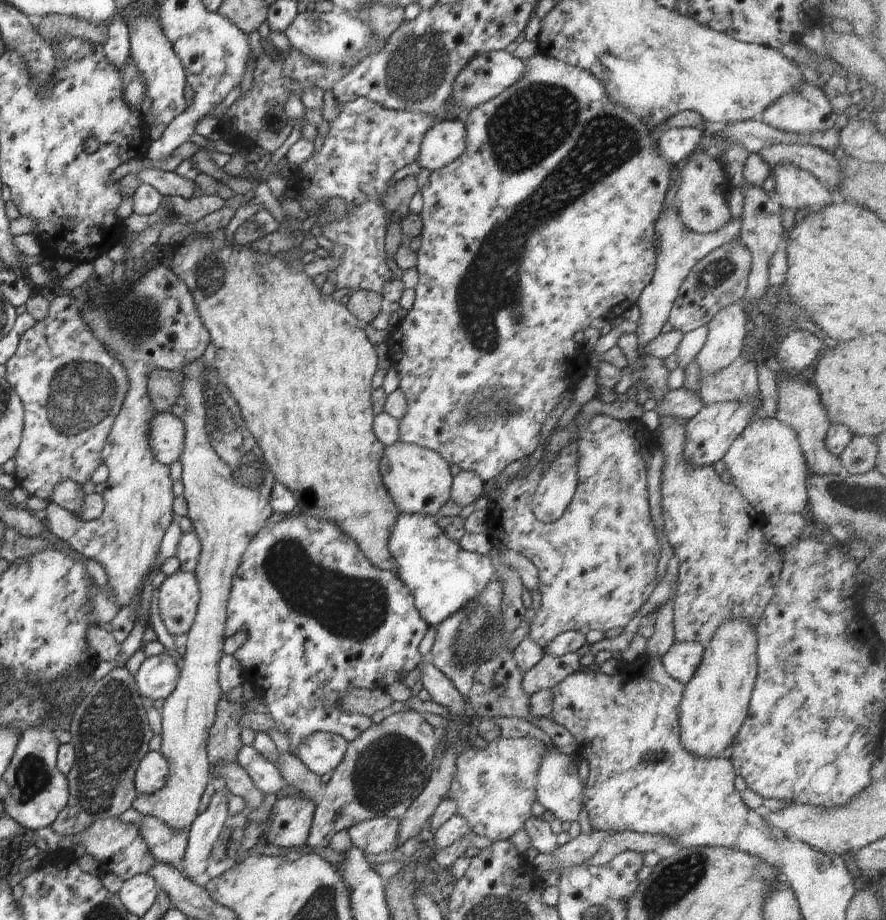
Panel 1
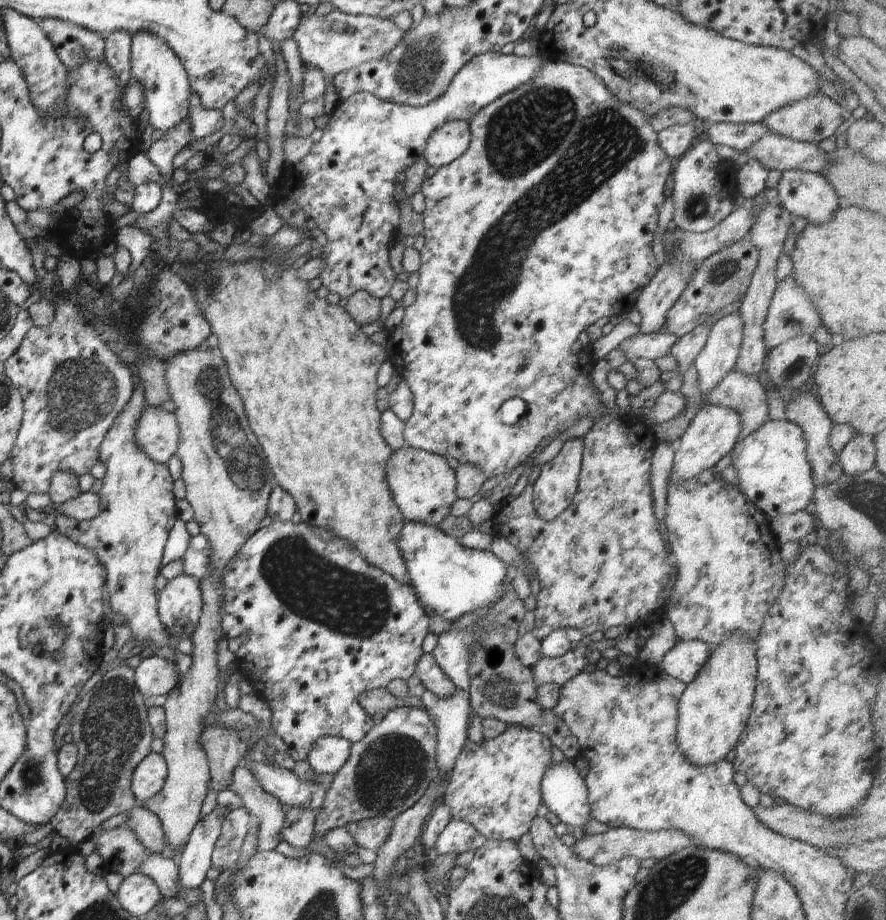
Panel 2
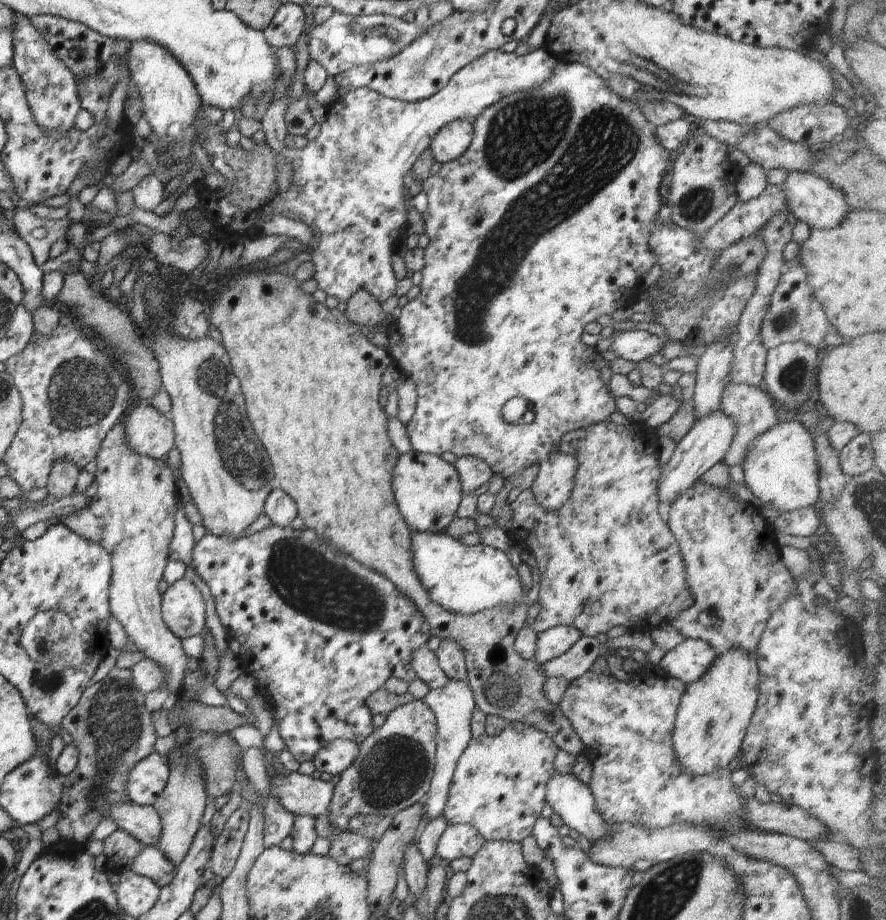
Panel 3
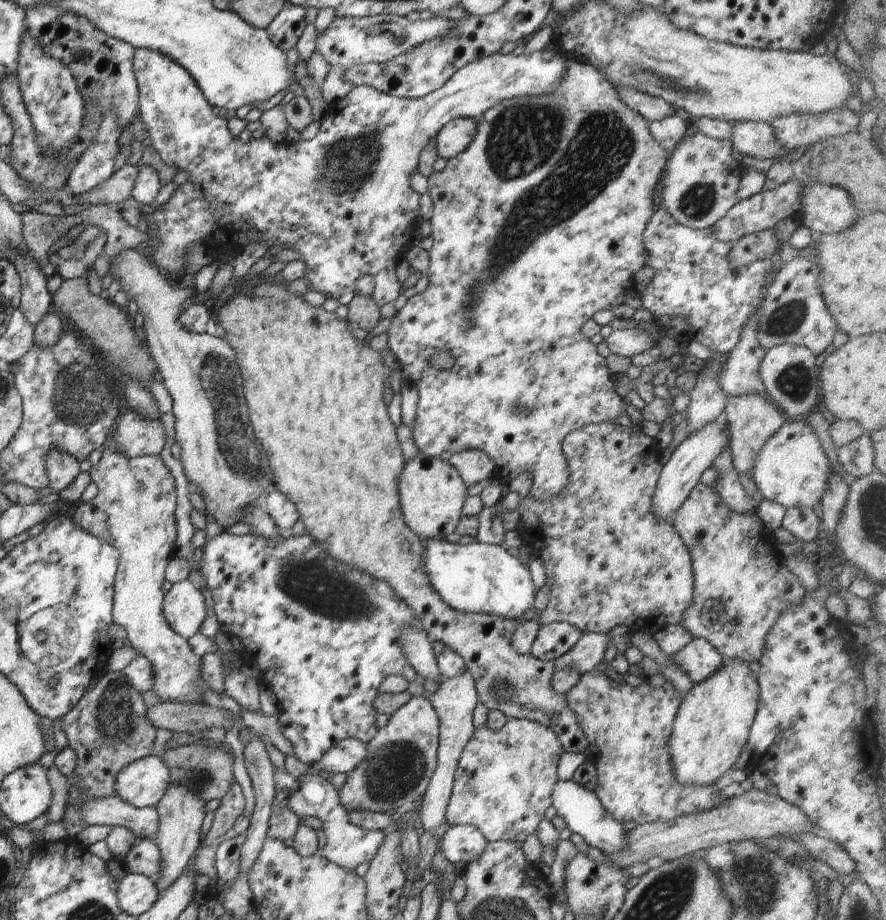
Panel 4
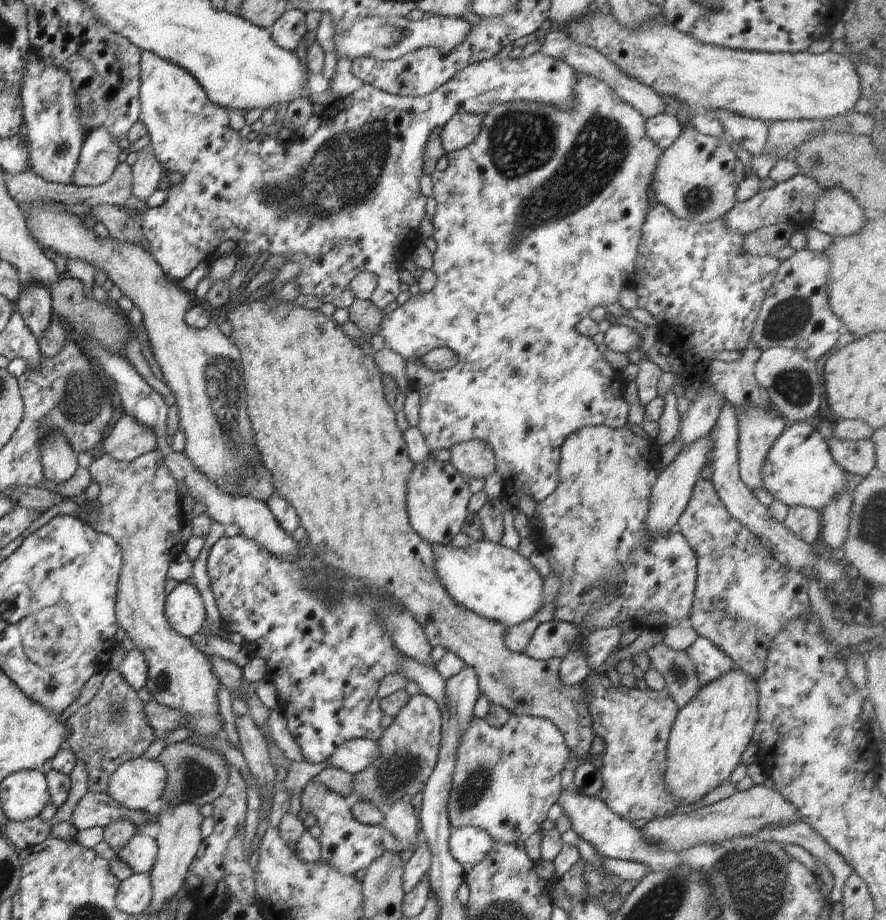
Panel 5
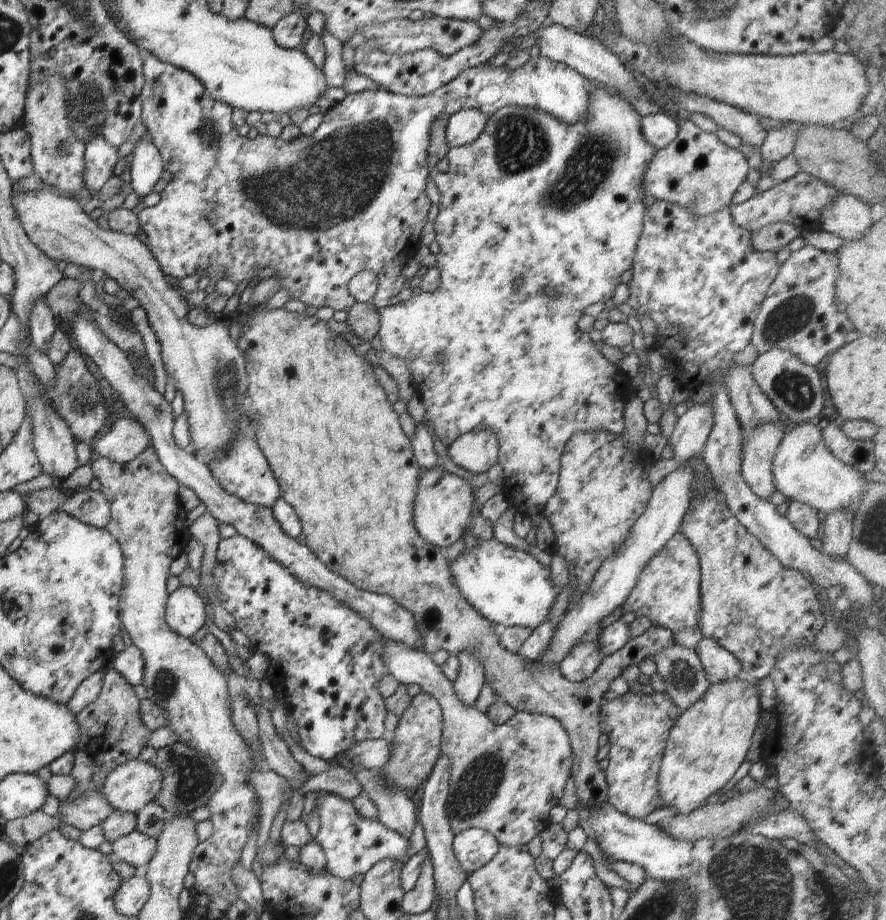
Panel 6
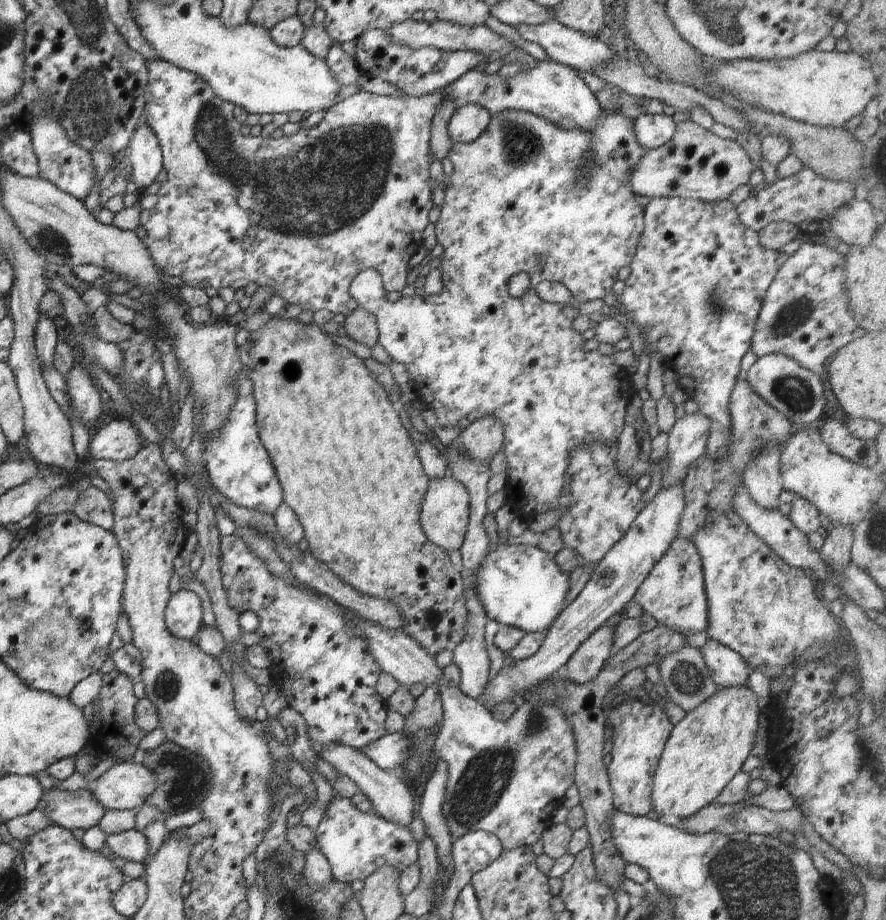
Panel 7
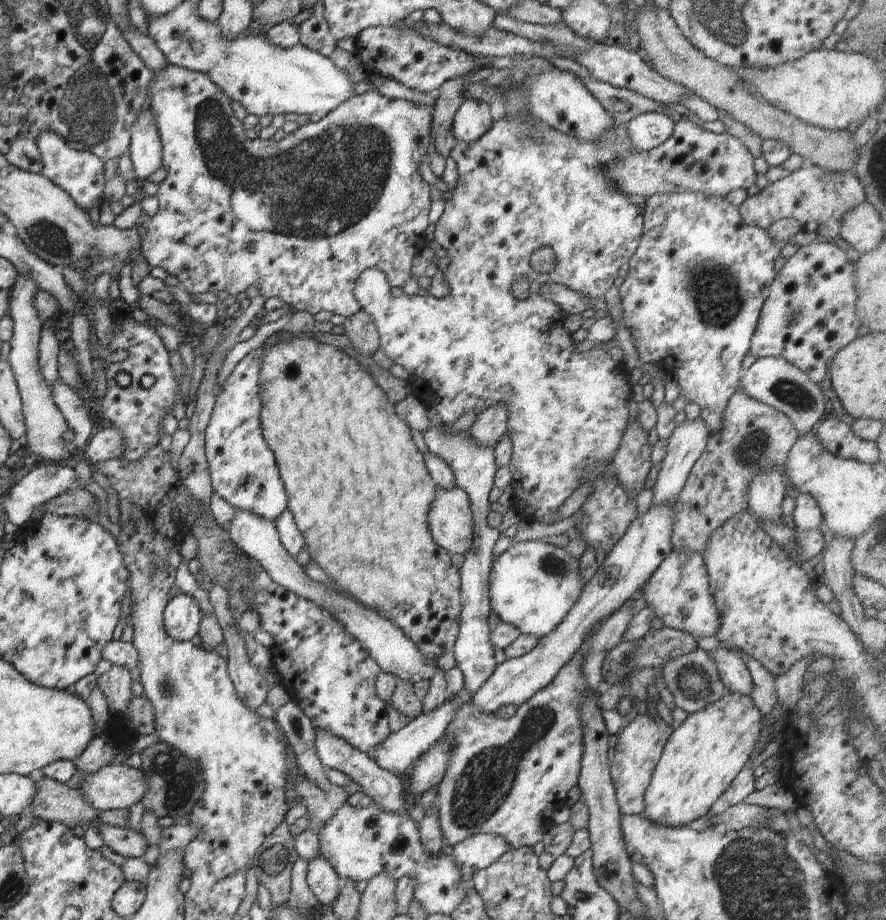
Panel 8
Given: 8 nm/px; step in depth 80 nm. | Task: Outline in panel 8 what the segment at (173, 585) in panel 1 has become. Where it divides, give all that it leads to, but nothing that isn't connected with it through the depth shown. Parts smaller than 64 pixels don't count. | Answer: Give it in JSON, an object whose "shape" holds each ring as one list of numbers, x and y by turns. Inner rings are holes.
{"shape":[[181,592,168,601,163,621,168,636,175,641,190,641,199,633,203,616,198,601]]}

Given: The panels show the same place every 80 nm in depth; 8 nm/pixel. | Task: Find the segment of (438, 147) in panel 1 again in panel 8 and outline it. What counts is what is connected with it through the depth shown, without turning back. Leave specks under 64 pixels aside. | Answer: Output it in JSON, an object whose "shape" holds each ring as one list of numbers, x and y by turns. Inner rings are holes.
{"shape":[[465,99,454,115,452,130,458,142,471,143,484,136,492,123,488,103]]}

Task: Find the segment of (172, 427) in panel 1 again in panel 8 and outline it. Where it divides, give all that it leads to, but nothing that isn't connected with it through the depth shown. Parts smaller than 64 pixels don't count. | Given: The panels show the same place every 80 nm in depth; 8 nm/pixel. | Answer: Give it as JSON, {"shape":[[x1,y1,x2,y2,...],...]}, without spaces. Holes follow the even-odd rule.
{"shape":[[104,425,102,430,89,438,82,450,83,456,90,464,120,458,124,454,122,440,124,438,120,436,120,430,116,430,112,425]]}

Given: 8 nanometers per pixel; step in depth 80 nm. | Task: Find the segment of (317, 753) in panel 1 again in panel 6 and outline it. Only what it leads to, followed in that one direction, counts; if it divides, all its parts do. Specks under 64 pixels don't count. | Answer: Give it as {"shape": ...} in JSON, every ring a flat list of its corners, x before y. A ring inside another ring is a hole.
{"shape":[[383,739,364,740,360,744,354,744,346,752,346,758,354,766,364,766,364,768,384,768,384,764,390,758,390,742]]}

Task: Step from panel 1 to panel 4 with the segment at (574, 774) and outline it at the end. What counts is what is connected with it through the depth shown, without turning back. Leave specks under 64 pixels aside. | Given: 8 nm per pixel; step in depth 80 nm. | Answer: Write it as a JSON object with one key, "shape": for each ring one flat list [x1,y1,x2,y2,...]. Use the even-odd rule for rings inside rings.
{"shape":[[572,779,558,781,551,792,551,804,557,810,558,816,566,821,567,827,572,832,577,832,585,839,588,845,598,848,604,854,612,854,627,845,627,832,603,806,598,797,584,786]]}

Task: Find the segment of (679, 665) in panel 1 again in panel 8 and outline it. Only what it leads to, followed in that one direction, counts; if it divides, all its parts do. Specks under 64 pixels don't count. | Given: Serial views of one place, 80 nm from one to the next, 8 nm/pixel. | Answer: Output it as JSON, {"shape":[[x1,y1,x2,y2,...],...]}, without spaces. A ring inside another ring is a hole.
{"shape":[[717,648,707,652,716,665,722,684,730,693,751,696,752,677,746,663,734,649]]}

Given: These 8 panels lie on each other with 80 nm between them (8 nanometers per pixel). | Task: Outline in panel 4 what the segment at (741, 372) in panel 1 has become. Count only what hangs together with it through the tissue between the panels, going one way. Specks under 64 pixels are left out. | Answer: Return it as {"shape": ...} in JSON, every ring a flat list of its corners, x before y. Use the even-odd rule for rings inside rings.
{"shape":[[742,393,735,397,727,397,723,419,729,429,729,451,734,468,738,473,751,479,753,464,763,444,785,422,784,415,770,400,760,395]]}

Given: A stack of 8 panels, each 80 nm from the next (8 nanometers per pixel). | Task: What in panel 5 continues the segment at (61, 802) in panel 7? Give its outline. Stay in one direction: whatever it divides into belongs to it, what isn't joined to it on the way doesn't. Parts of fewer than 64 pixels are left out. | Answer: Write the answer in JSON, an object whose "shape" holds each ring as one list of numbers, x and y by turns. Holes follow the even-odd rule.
{"shape":[[88,792,76,804,69,821,78,831,104,828,118,820,130,820,134,826,146,826,150,820,144,811,120,806,107,793]]}

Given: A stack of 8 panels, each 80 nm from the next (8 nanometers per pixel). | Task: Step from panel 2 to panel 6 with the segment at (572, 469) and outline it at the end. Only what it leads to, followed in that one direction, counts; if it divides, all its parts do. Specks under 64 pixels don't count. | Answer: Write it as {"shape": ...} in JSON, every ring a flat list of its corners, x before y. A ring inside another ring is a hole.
{"shape":[[586,80,586,86,588,89,588,98,590,98,590,114,588,116,584,116,584,120,580,120,580,122,576,122,576,124,564,124,564,122,560,122,560,120,556,120,554,116,550,116,550,114,544,114,542,110,530,110,530,108,520,108,520,107,510,107,505,106,504,108,500,108,496,113,493,113,488,117,488,122,486,122,486,128,484,132,480,134,480,137,473,141,471,144,465,146,458,146,449,150,446,156,446,160,450,163,450,170,448,172,440,172,438,168,432,168,429,172,429,177,434,184,438,187,440,193,440,203,438,216,436,216,436,220,434,221,434,229,436,231,436,241,440,245,440,252,435,255,437,264,435,268,440,270,440,287,431,293,422,293,419,296,412,295,410,300,406,300,406,302,401,301,396,306,388,306,377,309,378,315,380,316,380,331,378,332,378,338,382,342,382,348,388,354,392,356,396,356,396,358,400,358,400,360,404,360,407,364,407,368,410,370,410,375,412,376,412,381,416,384,416,388,418,388,418,392,420,392,421,402,424,408,426,408,425,412,425,421,428,422,428,426,434,426,434,434,440,438,440,444,445,446,446,448,456,440,456,438,460,438,462,434,466,434,466,432,480,432,480,428,482,430,490,430,490,432,494,432,496,434,496,440,499,443,499,456,497,463,500,464,500,468,504,470,504,475,512,474,510,478,506,478,503,480,502,485,502,493,512,502,518,502,518,504,524,504,524,506,536,507,541,509,544,507,544,504,548,503,548,500,556,494,556,490,559,487,560,482,560,466,561,466,561,457,564,452,564,446,568,444,568,440,571,440,574,434,580,434,580,432,610,432,614,434,621,434,624,432,624,410,626,409,627,400,630,397,630,394,633,391,633,386,631,382,626,376,622,373,620,369,617,368,616,365,612,364,612,362,608,362,604,356,601,356,601,353,596,348,593,341,590,339,590,336,586,333,581,332,577,329,577,323,580,318,583,316,584,310,586,310,587,306,592,306,597,302,605,303,606,300,609,300,615,293,616,286,620,283,620,276,622,276,623,272,633,267,633,259,636,253,637,244,639,242,640,236,642,236,643,232,643,219,645,216,645,207,642,203,642,199,644,197,644,192,642,191,642,180,644,180,644,172,646,172,646,166,648,166,648,162,650,158,654,156,655,149,652,148,646,140,644,140,644,136,640,132,640,118,641,116,638,112,633,108,633,106,622,98,618,96,612,96,612,94,608,94,606,90,602,88,591,88,590,82],[516,280,522,280,522,284,514,290,514,284,516,284],[546,290,556,290,556,292,560,292,558,296,546,296,546,294,542,294,542,292,546,292],[438,358,442,358,444,362,438,362]]}

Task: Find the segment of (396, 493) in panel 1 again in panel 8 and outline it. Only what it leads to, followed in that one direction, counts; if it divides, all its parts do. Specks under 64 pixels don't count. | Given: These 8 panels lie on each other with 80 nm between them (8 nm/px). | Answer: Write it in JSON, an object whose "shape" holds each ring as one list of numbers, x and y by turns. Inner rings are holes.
{"shape":[[462,488,436,489,427,523,432,538,451,555,464,554,471,547,473,514]]}

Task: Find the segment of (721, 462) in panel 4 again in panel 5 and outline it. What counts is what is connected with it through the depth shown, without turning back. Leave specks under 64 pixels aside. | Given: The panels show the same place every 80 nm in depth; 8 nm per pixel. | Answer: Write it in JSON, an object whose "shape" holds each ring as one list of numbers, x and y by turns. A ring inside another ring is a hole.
{"shape":[[727,401,724,402,716,427,710,432,708,438,712,440,712,450,708,452,707,463,712,466,712,486,716,489,720,500,722,500,726,510,730,512,733,518,744,524,770,551,770,554,786,568,811,573,811,575,817,577,818,581,824,581,828,584,835,582,840,586,845,581,850,581,850,573,854,573,852,569,847,570,840,562,833,560,829,554,816,552,812,545,806,544,792,530,788,530,784,526,784,522,778,522,776,518,769,516,768,507,758,502,752,492,753,490,744,484,744,481,740,478,738,464,738,418,736,418,736,408]]}

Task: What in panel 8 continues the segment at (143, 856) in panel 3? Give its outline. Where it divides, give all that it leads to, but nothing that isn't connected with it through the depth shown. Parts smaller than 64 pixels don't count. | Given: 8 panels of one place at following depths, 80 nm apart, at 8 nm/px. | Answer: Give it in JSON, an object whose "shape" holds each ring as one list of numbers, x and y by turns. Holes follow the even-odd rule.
{"shape":[[96,820,92,825,99,828,104,845,112,848,116,854,120,854,124,858,138,858,146,852,147,840,145,836,134,829,104,825,99,820]]}

